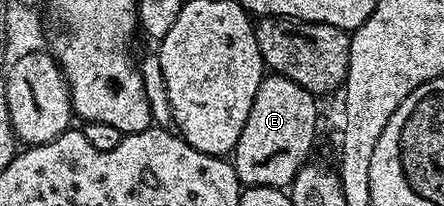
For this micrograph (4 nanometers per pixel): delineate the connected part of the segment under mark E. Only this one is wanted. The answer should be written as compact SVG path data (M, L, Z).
M275 74L265 75L258 86L258 94L254 94L254 106L250 106L250 118L246 118L246 126L242 126L242 134L234 149L234 163L241 185L270 186L287 189L292 179L298 174L303 164L309 163L312 143L316 140L316 104L317 97L308 92L298 82L290 82L290 78Z

